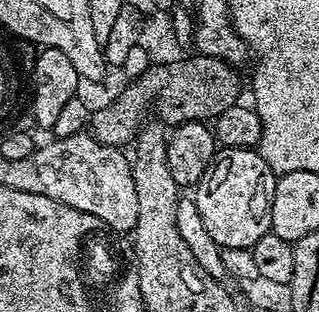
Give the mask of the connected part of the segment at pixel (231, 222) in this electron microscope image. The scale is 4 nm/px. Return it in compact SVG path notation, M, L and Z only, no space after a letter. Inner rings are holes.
M255 147L224 148L217 155L208 173L194 189L198 214L206 225L206 234L221 248L250 248L272 227L272 199L277 173L266 166Z

